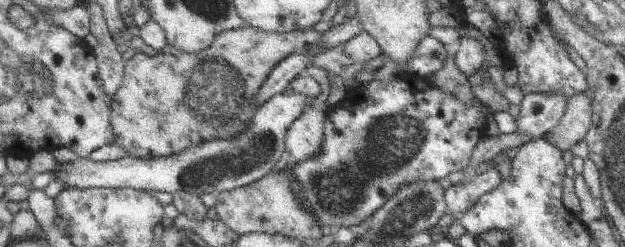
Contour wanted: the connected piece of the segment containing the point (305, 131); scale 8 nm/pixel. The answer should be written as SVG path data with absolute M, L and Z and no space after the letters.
M311 65L305 70L305 76L310 76L319 83L321 93L312 98L307 111L293 122L285 139L287 151L291 151L291 155L299 162L317 157L317 153L321 153L325 147L325 122L329 114L329 105L325 103L329 97L327 71Z

